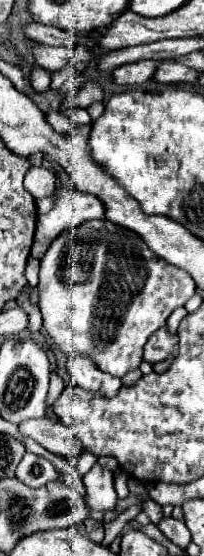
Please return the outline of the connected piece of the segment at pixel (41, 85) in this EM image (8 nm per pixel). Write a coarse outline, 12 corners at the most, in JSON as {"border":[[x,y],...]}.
{"border":[[33,66],[29,72],[31,86],[37,92],[49,90],[51,74]]}

